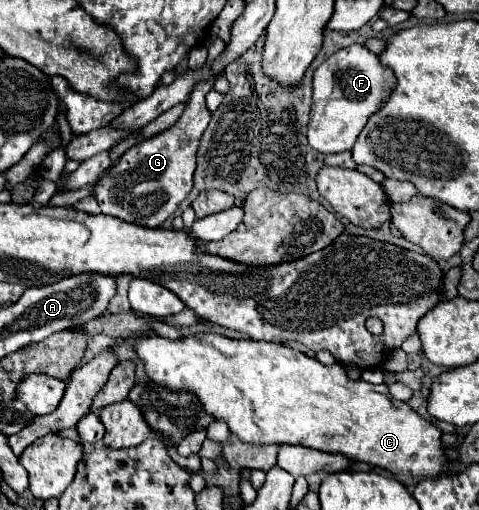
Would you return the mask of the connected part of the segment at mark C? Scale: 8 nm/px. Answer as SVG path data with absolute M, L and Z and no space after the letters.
M196 333L196 335L190 335L190 337L182 337L182 339L164 339L164 337L142 337L136 345L134 345L134 351L138 355L138 359L144 363L144 371L146 371L146 377L148 381L172 391L172 393L192 393L198 397L198 401L202 403L204 411L208 415L212 415L214 419L218 421L224 421L228 427L230 427L230 433L236 435L240 441L244 443L254 443L254 445L284 445L284 441L288 445L302 445L302 447L310 447L310 449L318 449L318 451L334 451L334 453L342 453L350 459L356 459L356 461L366 461L374 467L382 467L382 469L388 469L392 471L394 475L414 475L418 479L422 477L438 477L444 469L446 469L446 459L444 459L444 451L440 447L440 435L442 431L434 427L434 423L428 423L424 421L416 411L412 411L406 403L402 401L394 401L388 393L388 387L386 385L372 385L372 383L366 383L362 379L354 381L348 377L346 369L340 365L340 363L334 363L334 365L322 365L318 363L316 359L288 347L288 345L276 345L276 343L264 343L264 341L252 341L252 339L228 339L224 335L216 335L216 333Z

